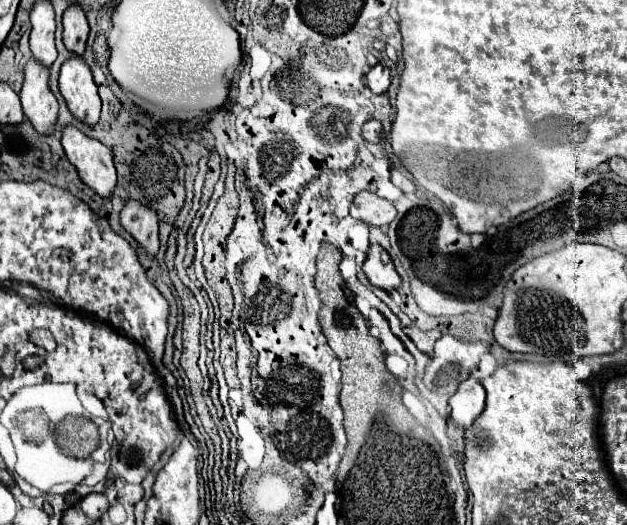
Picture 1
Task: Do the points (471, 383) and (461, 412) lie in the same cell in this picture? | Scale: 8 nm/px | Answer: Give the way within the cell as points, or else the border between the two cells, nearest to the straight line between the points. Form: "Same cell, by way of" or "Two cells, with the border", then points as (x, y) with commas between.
Same cell, by way of (462, 396)

